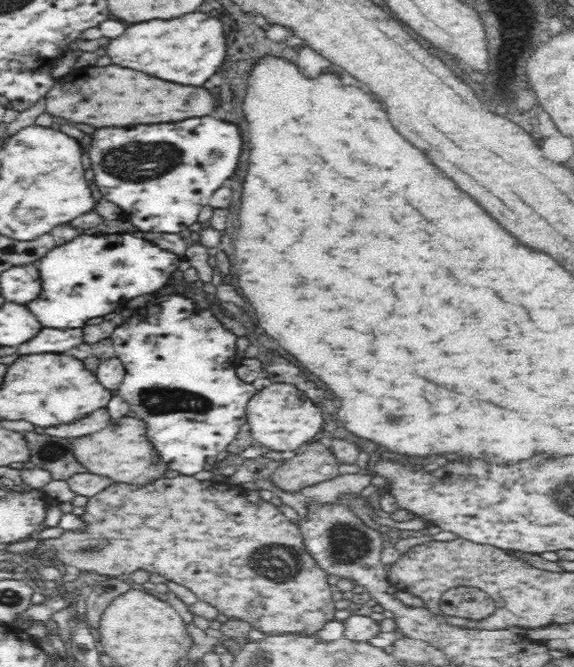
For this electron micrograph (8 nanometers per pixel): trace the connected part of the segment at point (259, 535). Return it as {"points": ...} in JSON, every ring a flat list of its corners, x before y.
{"points":[[176,476,176,478,160,478,154,480,146,486,130,486,130,484,114,483,106,490,102,490,100,494,91,496,84,506,84,514,80,517,86,521,86,532,82,534,74,534,73,532,64,532,56,539,42,536,38,540,38,545,34,553,29,555,48,557,56,563,62,563,72,572,98,574,107,577,118,577,119,575,128,576,136,570,146,570,150,575,162,575,167,580,176,582,191,590,197,596,198,600,208,602,216,607,220,614,225,614,229,618,245,620,249,622,252,628,260,630,268,635,282,635,286,633,300,633,304,636,310,636,318,632,324,624,334,620,336,608,332,600,332,586,328,584,324,571,316,566,316,561,304,552,303,540,301,532,285,515,270,501,261,501,259,504,249,502,244,495,238,492,238,488,232,488,225,482,200,482,196,478,184,478,184,476]]}

